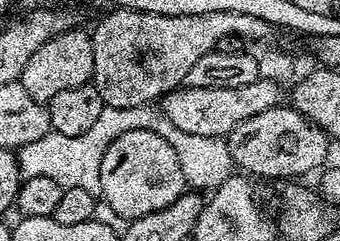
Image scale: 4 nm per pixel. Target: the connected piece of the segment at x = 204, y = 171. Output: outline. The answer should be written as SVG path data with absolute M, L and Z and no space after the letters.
M105 105L103 112L99 112L99 120L95 120L95 124L88 132L83 132L83 136L63 136L50 132L39 136L39 140L31 140L31 144L22 146L20 150L16 151L21 177L26 179L31 176L48 176L49 179L58 182L60 186L83 188L83 192L91 192L95 196L100 195L99 168L103 168L103 156L107 156L107 148L111 148L111 144L115 144L115 140L119 140L119 136L123 136L123 132L135 132L136 130L155 132L159 136L163 136L163 140L167 140L167 144L171 144L171 148L175 148L175 156L179 156L183 168L186 187L192 188L194 191L218 190L228 178L234 177L233 157L225 138L194 136L191 132L183 132L180 128L175 128L175 124L171 124L171 120L167 120L167 116L162 114L160 109L154 108L152 105L136 106L135 108L113 108Z

